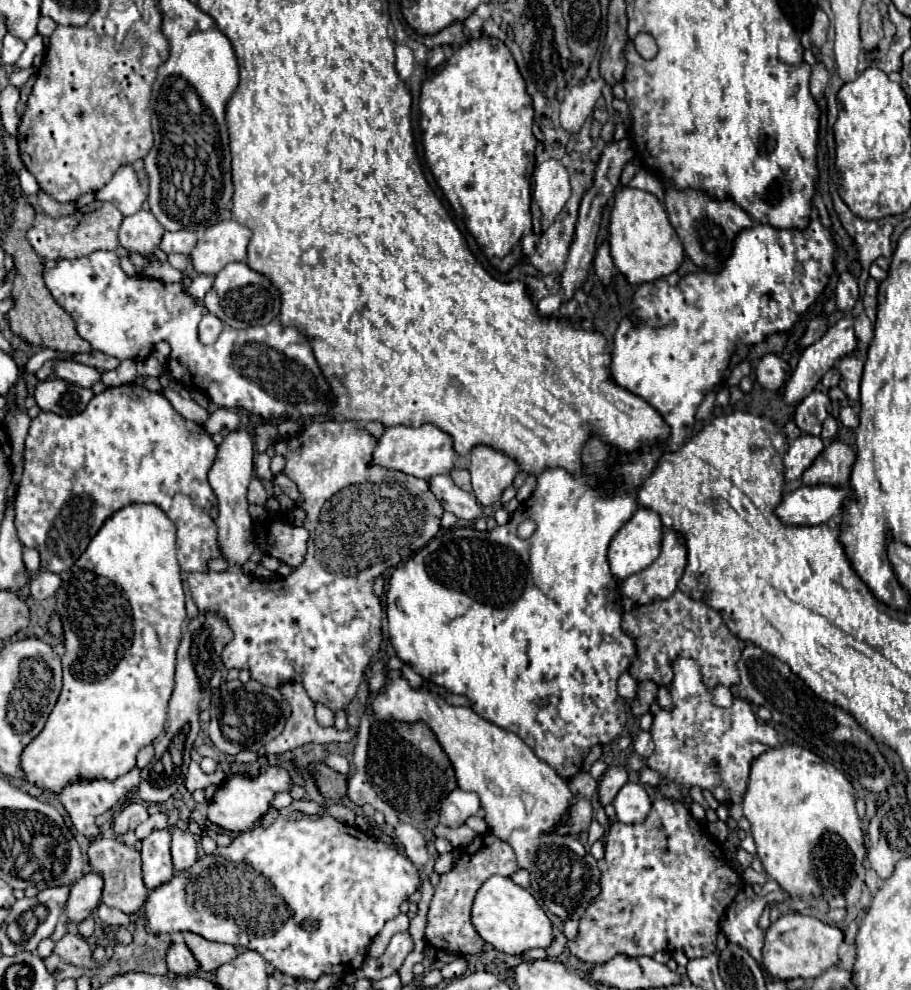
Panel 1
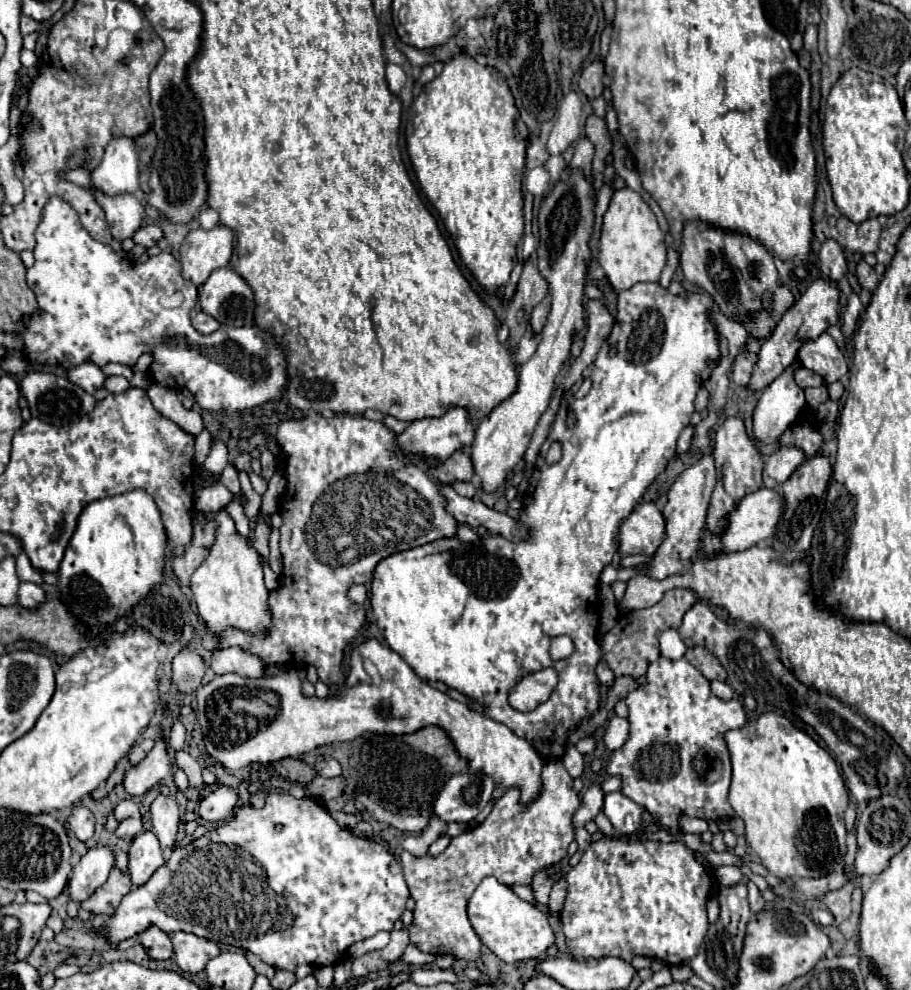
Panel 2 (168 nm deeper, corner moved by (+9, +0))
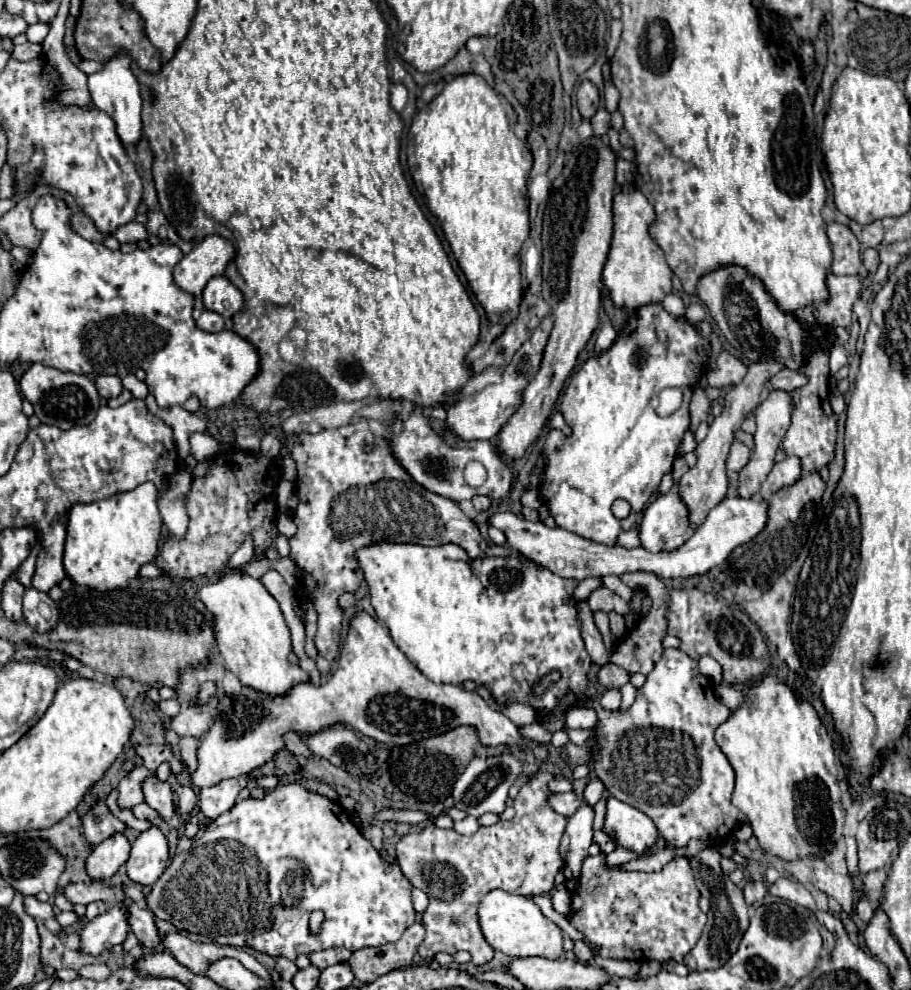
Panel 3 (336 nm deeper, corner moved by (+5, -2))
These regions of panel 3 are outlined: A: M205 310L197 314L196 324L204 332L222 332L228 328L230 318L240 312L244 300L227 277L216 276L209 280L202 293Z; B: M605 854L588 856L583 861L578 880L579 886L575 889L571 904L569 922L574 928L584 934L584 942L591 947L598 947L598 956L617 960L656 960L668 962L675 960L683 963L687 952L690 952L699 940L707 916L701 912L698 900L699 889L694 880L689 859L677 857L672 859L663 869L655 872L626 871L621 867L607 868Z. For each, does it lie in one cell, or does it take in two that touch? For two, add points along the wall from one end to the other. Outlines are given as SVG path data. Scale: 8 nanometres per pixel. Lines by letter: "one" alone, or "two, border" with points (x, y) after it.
A: two, border (205, 309), (216, 311), (227, 323)
B: one

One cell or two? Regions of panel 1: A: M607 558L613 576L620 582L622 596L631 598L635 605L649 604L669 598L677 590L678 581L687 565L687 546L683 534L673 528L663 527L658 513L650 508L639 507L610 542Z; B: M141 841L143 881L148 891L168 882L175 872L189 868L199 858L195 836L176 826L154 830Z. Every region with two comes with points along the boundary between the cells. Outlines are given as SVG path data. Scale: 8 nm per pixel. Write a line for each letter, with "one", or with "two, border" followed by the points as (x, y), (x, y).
A: two, border (663, 527), (660, 550), (657, 557), (647, 566), (628, 575), (620, 582)
B: two, border (170, 828), (169, 852), (175, 871)

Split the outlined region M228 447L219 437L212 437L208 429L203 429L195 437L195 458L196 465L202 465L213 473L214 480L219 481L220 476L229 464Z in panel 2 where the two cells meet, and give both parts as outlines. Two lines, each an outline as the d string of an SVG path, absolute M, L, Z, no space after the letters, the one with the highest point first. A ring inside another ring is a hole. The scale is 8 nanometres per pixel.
M203 429L201 433L195 437L195 458L196 465L203 465L207 459L212 443L212 433L208 429Z
M212 437L211 448L207 459L203 462L206 470L213 473L214 480L219 481L220 476L229 464L228 447L223 443L222 439L219 437Z

